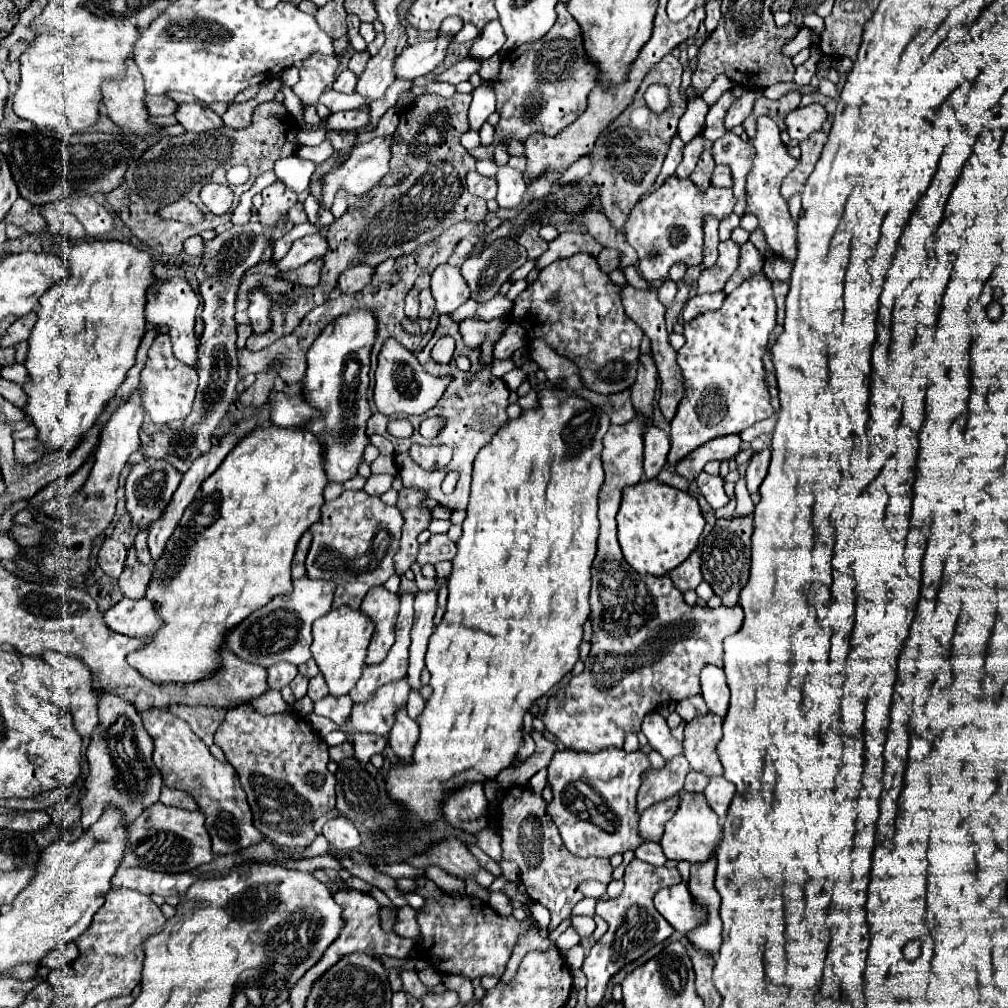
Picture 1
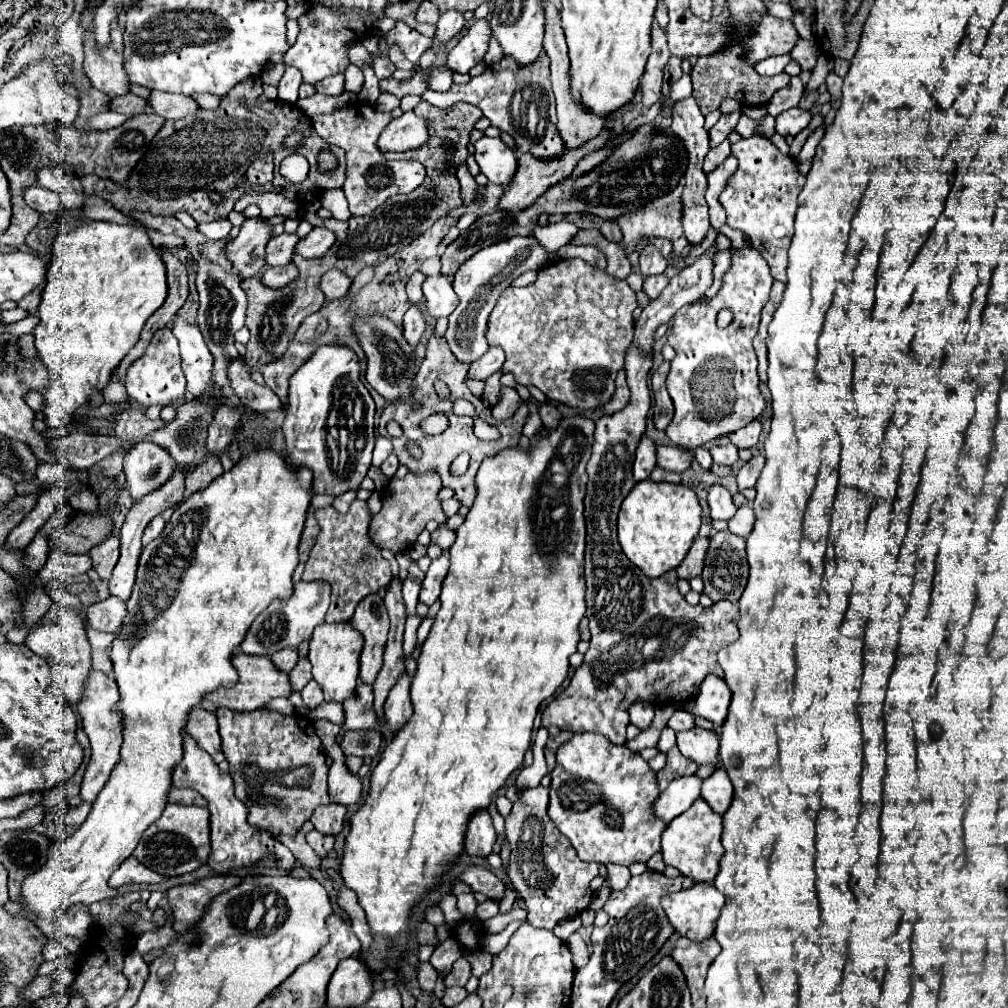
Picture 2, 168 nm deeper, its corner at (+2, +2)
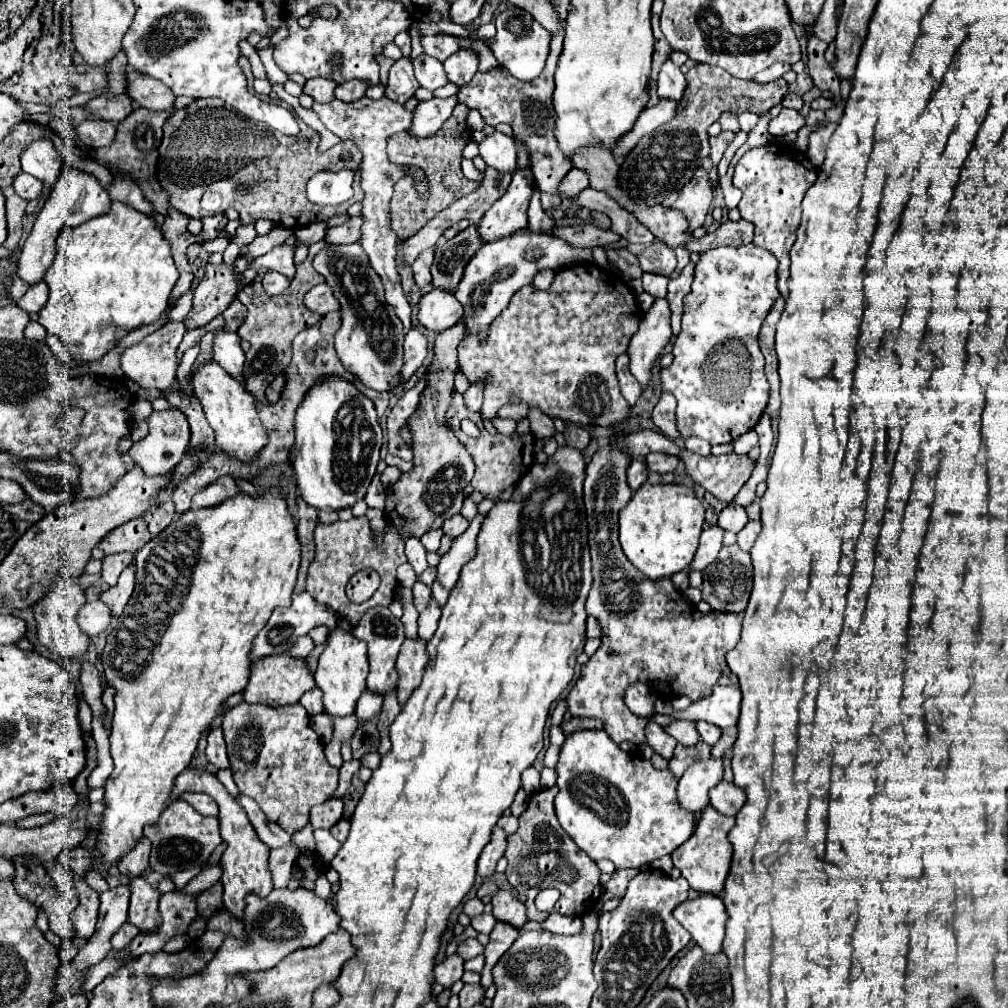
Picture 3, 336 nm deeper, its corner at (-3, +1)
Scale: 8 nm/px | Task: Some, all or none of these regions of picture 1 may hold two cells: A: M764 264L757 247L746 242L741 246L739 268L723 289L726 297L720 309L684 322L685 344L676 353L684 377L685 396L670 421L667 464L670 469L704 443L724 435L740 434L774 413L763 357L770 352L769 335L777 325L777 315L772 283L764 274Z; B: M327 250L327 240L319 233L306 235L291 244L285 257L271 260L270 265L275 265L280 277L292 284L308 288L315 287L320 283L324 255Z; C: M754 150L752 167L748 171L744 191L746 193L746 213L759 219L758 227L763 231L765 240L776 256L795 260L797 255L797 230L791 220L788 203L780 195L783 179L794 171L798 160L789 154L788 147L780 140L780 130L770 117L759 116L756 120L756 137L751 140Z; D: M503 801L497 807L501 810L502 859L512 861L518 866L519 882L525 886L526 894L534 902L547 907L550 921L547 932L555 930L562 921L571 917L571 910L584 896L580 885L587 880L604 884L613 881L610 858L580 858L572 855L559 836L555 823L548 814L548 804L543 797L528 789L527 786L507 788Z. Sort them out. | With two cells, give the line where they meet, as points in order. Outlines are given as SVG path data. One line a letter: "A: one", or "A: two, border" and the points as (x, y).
A: two, border (763, 274), (755, 274), (743, 280), (726, 295)
B: two, border (323, 257), (311, 259), (293, 270), (280, 271), (278, 273)
C: one
D: one

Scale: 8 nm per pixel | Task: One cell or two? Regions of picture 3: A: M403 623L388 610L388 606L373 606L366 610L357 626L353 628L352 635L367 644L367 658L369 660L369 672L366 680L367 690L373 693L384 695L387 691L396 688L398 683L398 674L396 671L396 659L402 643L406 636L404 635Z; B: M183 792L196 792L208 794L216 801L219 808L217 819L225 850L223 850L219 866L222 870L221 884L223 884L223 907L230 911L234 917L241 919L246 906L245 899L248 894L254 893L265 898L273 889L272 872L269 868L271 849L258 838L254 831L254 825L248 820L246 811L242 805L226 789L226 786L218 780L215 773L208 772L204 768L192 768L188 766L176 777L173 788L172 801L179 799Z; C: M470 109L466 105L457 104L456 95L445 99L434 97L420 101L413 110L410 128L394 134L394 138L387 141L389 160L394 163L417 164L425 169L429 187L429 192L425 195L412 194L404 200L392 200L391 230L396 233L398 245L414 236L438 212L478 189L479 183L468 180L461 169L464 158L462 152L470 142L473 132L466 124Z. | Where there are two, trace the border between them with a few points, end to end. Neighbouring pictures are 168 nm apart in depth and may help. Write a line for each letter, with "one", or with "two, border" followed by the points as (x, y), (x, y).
A: one
B: one
C: two, border (457, 104), (440, 129), (432, 135), (415, 139), (406, 133)

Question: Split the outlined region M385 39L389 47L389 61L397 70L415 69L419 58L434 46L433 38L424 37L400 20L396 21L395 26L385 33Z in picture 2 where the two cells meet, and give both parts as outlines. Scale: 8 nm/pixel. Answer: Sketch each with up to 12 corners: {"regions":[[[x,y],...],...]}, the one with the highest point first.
{"regions":[[[400,20],[385,33],[388,44],[398,44],[406,60],[417,64],[434,46]],[[387,44],[389,61],[397,70],[413,70],[416,64],[406,60],[398,44]]]}

